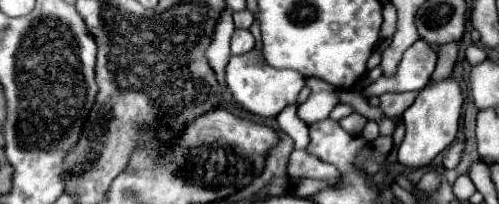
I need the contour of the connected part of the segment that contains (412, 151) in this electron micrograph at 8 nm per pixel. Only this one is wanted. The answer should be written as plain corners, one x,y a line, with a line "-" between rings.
454,75
442,81
430,81
416,97
416,101
404,111
402,119
406,125
406,137
398,147
398,161
408,167
424,167
428,165
440,151
444,151
456,137
458,119
462,111
462,89

